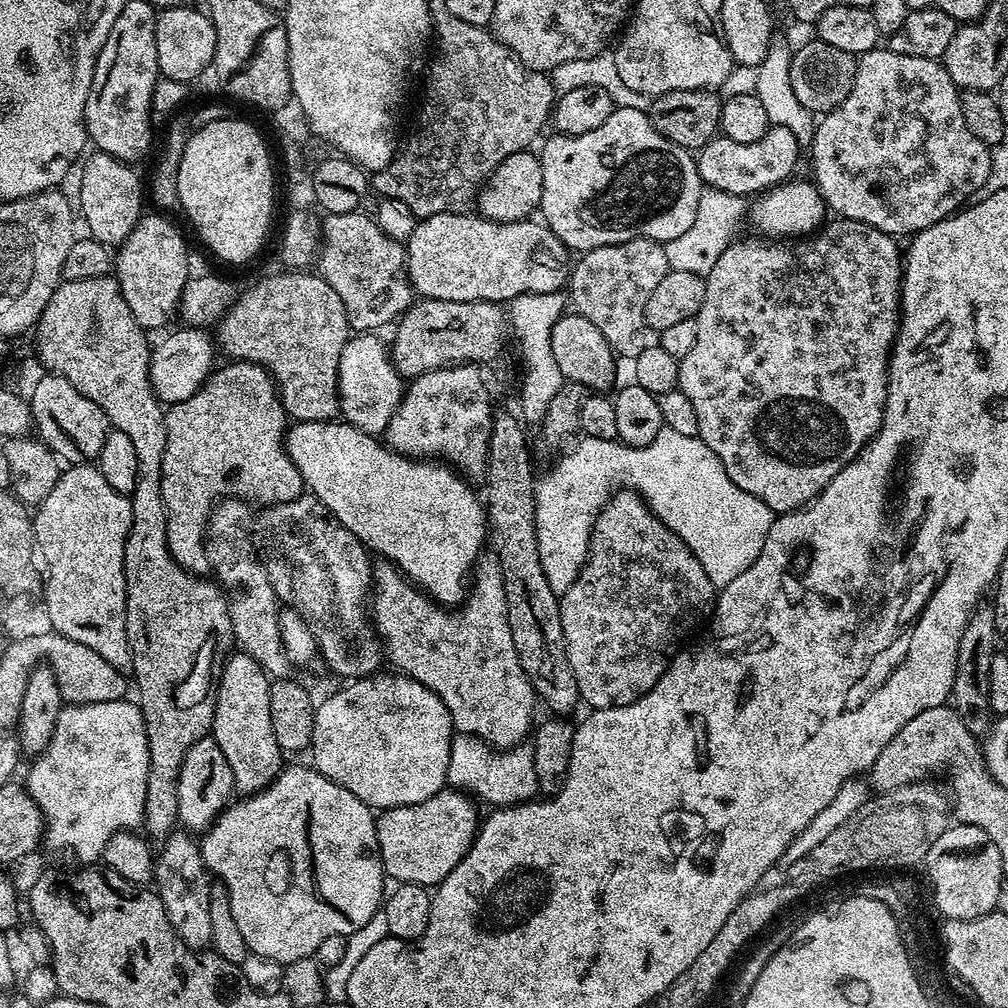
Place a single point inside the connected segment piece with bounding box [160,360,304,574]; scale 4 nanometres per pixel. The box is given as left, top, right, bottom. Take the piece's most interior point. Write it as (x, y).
(230, 434)

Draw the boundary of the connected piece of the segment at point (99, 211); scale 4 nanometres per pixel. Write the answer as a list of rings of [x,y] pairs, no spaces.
[[[93,151],[89,160],[83,161],[81,208],[91,227],[92,239],[109,246],[118,246],[134,230],[140,221],[146,196],[140,193],[140,180],[136,177],[136,168],[115,160],[110,154]]]

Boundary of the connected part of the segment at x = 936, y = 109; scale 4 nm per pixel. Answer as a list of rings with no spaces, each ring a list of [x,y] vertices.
[[[877,46],[872,51],[863,53],[856,61],[856,77],[853,80],[853,88],[846,96],[846,102],[842,102],[821,120],[824,121],[821,124],[819,121],[815,125],[810,151],[812,151],[812,172],[816,175],[814,183],[825,205],[831,211],[833,208],[837,217],[869,224],[897,238],[911,237],[965,207],[977,195],[975,192],[978,190],[980,192],[985,187],[987,176],[990,174],[992,153],[989,145],[974,138],[974,134],[970,134],[970,129],[966,126],[966,118],[962,118],[960,92],[940,60],[910,58],[904,54],[889,52],[884,46]]]

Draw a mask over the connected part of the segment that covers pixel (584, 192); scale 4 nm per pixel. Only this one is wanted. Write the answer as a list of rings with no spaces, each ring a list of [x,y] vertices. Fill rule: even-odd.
[[[616,106],[598,130],[586,130],[586,134],[577,136],[552,134],[545,142],[544,149],[538,152],[542,166],[542,198],[538,212],[544,215],[541,216],[543,223],[563,242],[565,249],[587,250],[598,245],[616,244],[616,236],[620,236],[620,232],[600,232],[600,228],[588,228],[588,224],[584,224],[584,216],[580,216],[580,204],[584,204],[584,200],[588,200],[588,196],[592,196],[592,192],[608,180],[612,164],[620,164],[624,156],[632,156],[632,152],[640,152],[640,148],[656,148],[656,144],[660,144],[660,148],[668,148],[668,152],[676,156],[676,164],[684,168],[684,200],[680,200],[680,204],[684,204],[684,212],[676,208],[676,228],[668,228],[668,232],[664,232],[664,242],[667,242],[678,238],[678,234],[683,234],[694,223],[702,181],[693,153],[660,136],[648,119],[647,111]]]

